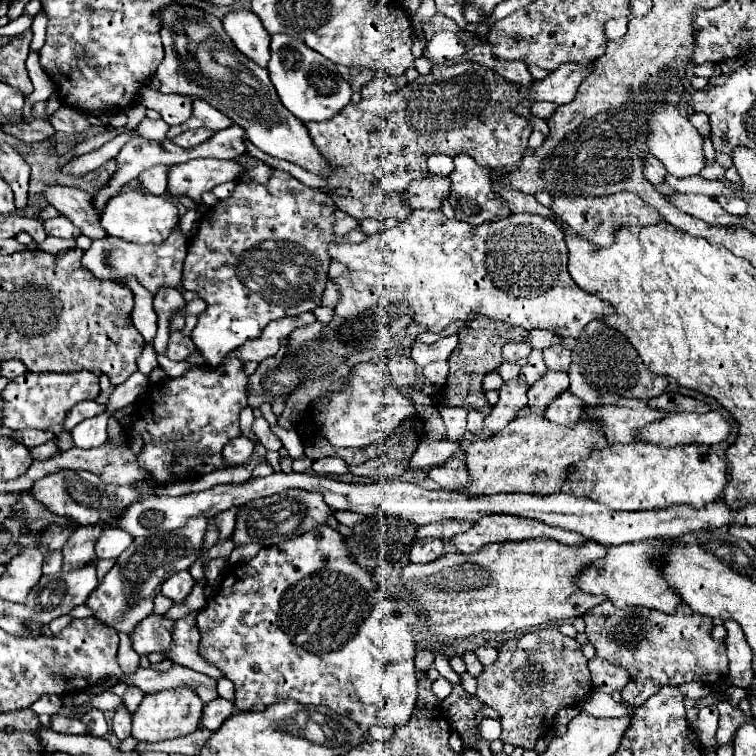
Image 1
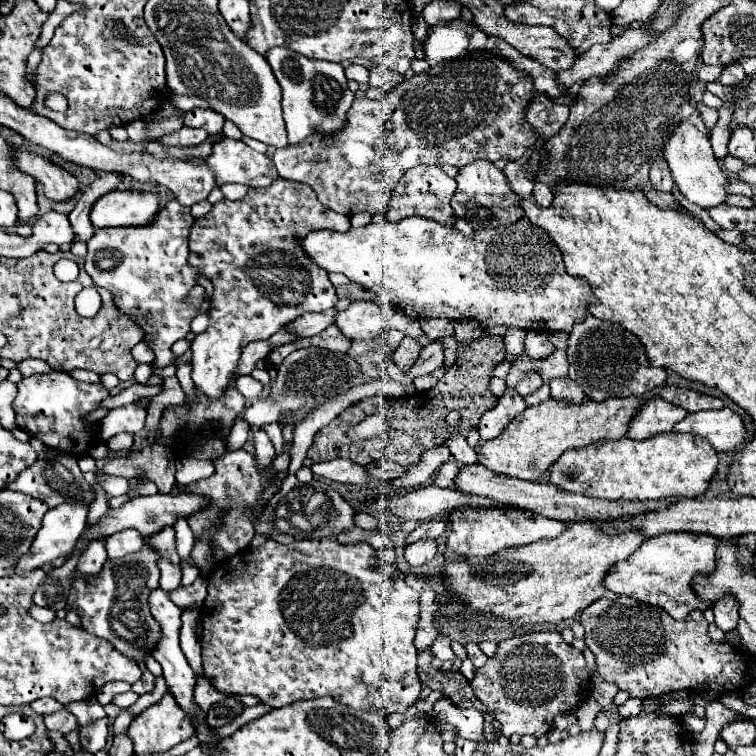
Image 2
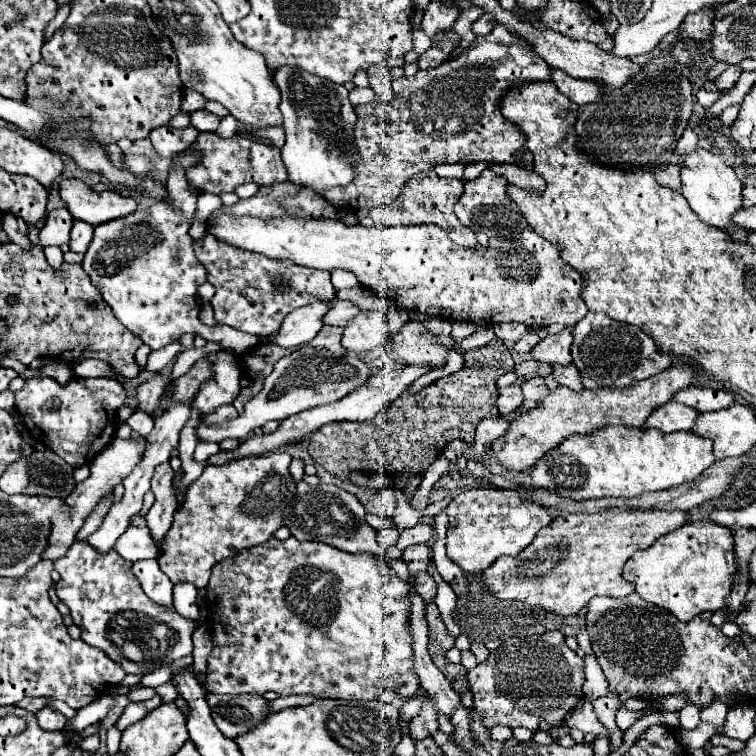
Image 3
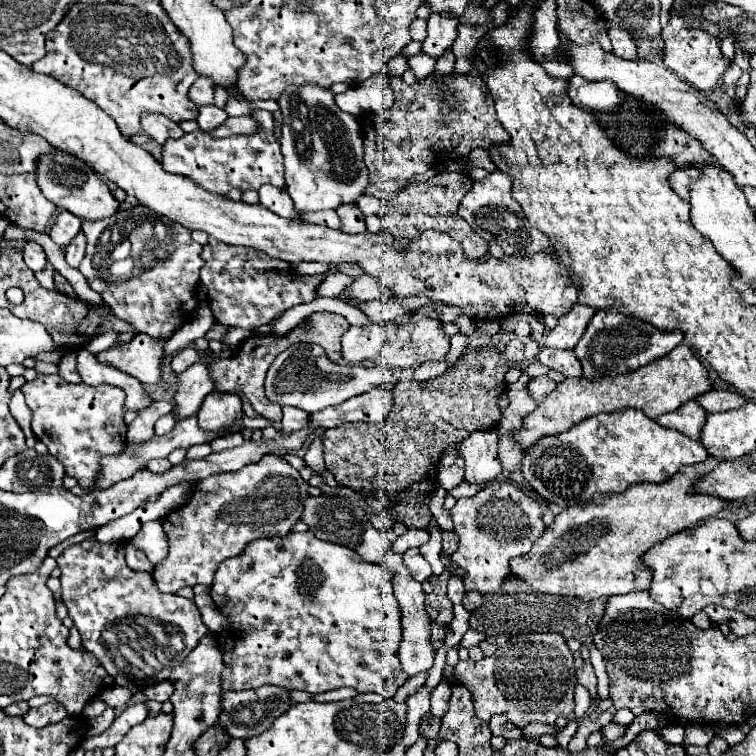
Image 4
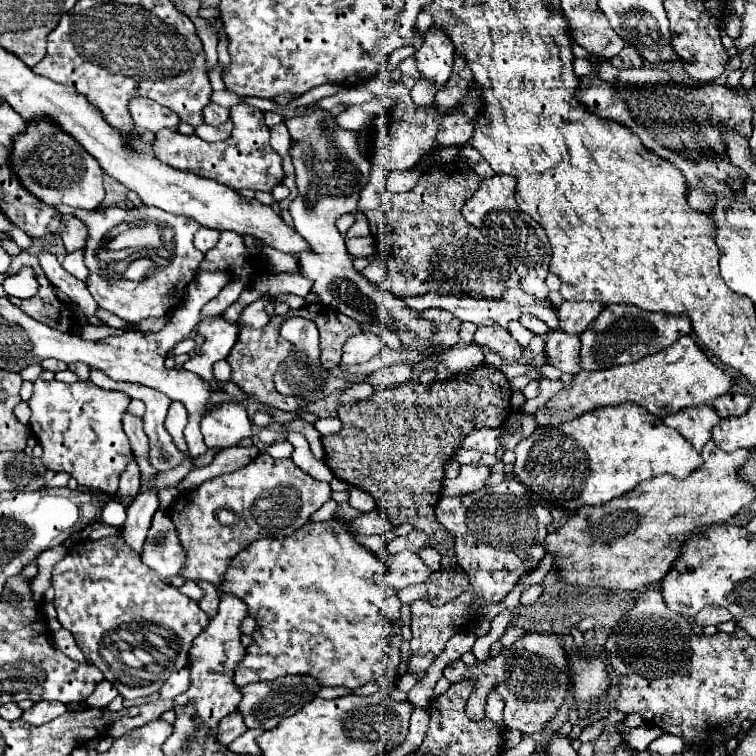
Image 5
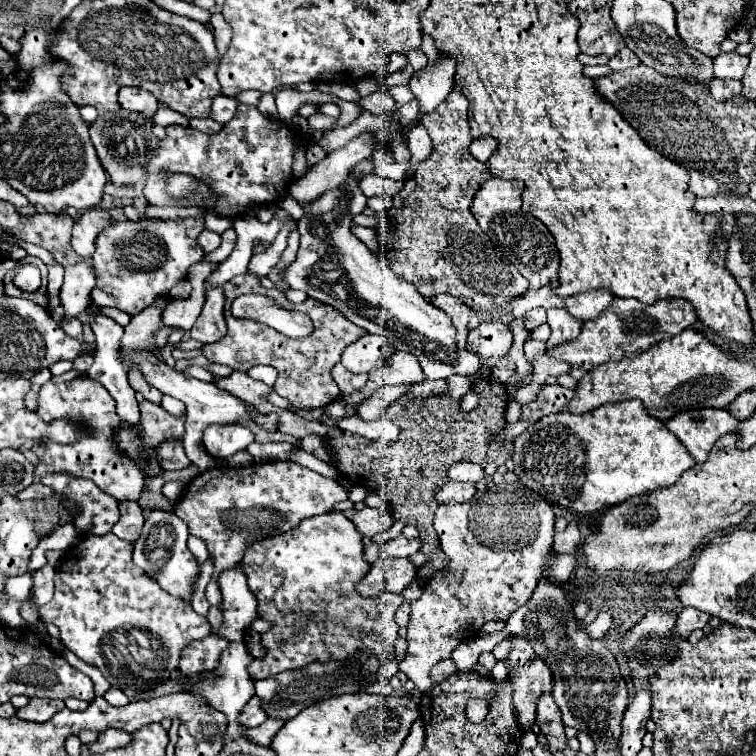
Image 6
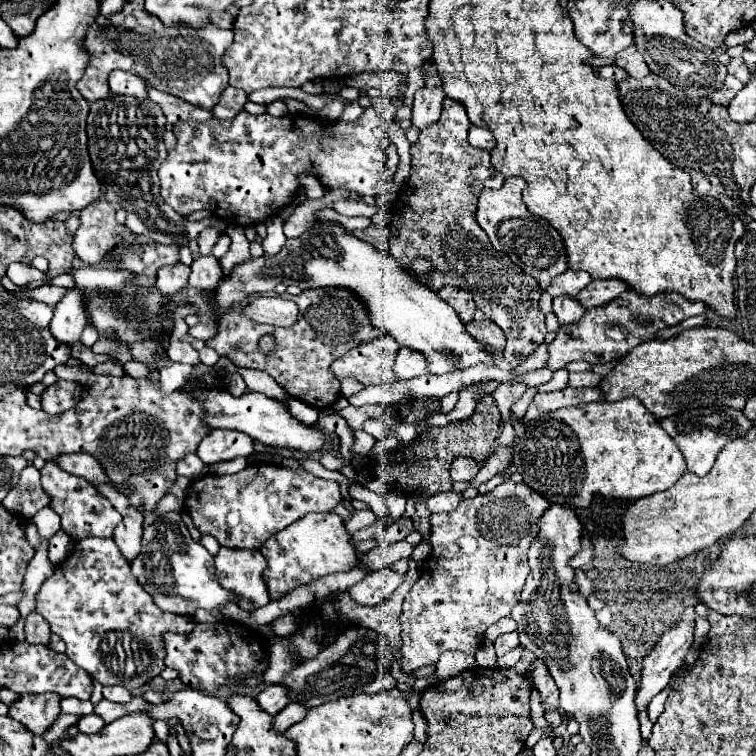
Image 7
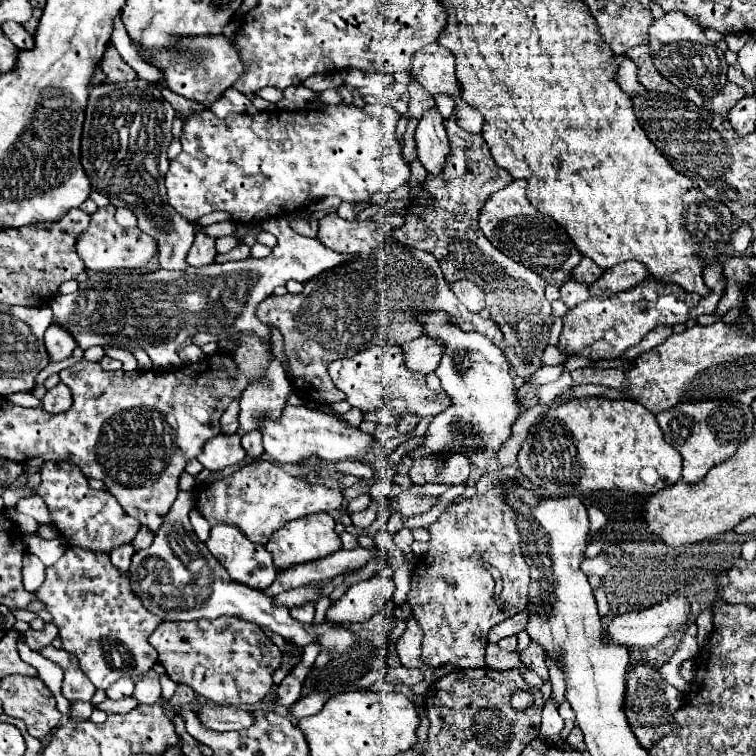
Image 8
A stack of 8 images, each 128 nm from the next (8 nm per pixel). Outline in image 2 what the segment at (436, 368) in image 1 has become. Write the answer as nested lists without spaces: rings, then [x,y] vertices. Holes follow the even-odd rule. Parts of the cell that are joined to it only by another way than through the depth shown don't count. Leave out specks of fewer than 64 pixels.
[[[453,335],[444,337],[440,341],[443,344],[445,352],[444,364],[446,367],[451,368],[457,358],[458,341]]]

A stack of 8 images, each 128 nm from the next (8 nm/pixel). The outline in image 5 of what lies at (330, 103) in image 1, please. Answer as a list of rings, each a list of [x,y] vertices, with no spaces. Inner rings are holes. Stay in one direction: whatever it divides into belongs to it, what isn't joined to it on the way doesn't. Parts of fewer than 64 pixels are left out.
[[[310,110],[306,116],[296,116],[290,120],[284,120],[290,136],[296,140],[296,144],[290,148],[290,156],[292,156],[292,164],[296,168],[296,184],[298,184],[298,198],[290,204],[288,212],[294,218],[294,228],[296,232],[308,242],[308,250],[298,254],[298,266],[300,266],[300,274],[308,280],[312,280],[312,294],[318,296],[318,300],[334,310],[338,310],[340,314],[346,314],[348,318],[356,320],[358,324],[378,324],[390,332],[394,332],[400,342],[406,348],[414,348],[418,350],[424,358],[434,360],[442,366],[446,366],[452,374],[464,374],[468,370],[474,370],[476,366],[480,366],[484,362],[484,350],[476,344],[468,344],[468,346],[436,346],[434,344],[434,336],[436,336],[436,324],[422,318],[418,310],[408,308],[406,302],[386,290],[380,290],[378,286],[374,286],[372,282],[368,282],[354,266],[356,256],[350,254],[350,250],[346,248],[346,240],[342,238],[340,230],[336,228],[336,222],[342,214],[346,212],[356,212],[358,210],[358,200],[360,200],[360,192],[362,188],[370,182],[370,174],[372,174],[372,166],[370,162],[358,152],[356,146],[356,138],[358,132],[348,132],[348,130],[340,130],[334,124],[334,116],[330,116],[328,112],[322,110]]]

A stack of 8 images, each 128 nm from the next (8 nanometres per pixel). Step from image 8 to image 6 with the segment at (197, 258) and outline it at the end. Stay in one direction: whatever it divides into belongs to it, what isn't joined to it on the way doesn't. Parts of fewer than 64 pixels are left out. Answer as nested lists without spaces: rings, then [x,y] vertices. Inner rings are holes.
[[[214,286],[204,290],[204,306],[202,314],[194,322],[190,336],[200,342],[216,342],[226,334],[224,322],[224,288]]]

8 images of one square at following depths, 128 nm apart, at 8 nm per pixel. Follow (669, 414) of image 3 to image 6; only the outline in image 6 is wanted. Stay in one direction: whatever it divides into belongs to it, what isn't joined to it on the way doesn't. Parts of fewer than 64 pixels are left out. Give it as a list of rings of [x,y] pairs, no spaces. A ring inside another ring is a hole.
[[[700,408],[680,412],[666,422],[666,428],[686,446],[696,464],[708,460],[710,450],[722,434],[736,432],[740,420],[736,420],[728,410],[720,408]]]

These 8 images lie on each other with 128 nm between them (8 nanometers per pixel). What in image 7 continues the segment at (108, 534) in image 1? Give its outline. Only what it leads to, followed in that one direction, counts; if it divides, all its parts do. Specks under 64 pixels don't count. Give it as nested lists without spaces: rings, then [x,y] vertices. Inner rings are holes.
[[[180,510],[158,516],[156,522],[144,530],[142,552],[132,562],[132,574],[164,612],[194,616],[198,608],[220,612],[228,602],[240,604],[238,594],[220,586],[210,552],[200,542],[192,540]]]

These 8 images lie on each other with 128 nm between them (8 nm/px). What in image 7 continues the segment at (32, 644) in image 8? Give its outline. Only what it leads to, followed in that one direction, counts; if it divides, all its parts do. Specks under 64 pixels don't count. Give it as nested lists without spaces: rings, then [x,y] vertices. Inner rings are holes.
[[[38,612],[28,614],[24,630],[26,630],[26,642],[28,644],[48,644],[50,642],[50,636],[52,636],[50,624]]]

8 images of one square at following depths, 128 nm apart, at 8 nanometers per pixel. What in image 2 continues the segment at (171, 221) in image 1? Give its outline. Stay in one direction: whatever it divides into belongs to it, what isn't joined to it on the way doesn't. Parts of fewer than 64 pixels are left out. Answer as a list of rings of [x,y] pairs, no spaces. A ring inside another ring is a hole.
[[[112,190],[98,198],[90,210],[96,228],[108,226],[142,226],[148,224],[158,210],[158,196],[152,192]]]

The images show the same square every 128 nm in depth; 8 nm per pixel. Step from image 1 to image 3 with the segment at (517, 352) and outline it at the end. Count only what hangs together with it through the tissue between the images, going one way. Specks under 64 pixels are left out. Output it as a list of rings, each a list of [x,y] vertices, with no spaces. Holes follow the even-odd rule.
[[[510,322],[510,324],[500,324],[500,326],[494,326],[494,334],[496,338],[504,340],[504,342],[518,342],[520,338],[524,338],[526,334],[530,332],[528,326],[520,324],[520,322]]]

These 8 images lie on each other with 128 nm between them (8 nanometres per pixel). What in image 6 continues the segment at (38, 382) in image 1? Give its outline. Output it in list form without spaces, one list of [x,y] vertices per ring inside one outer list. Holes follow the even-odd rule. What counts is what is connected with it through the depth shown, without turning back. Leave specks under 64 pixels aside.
[[[80,376],[68,382],[48,382],[40,388],[38,394],[38,410],[40,418],[44,422],[56,420],[60,416],[70,416],[78,422],[84,422],[84,426],[90,428],[90,436],[80,438],[74,444],[46,444],[46,452],[40,458],[36,466],[36,476],[46,474],[46,472],[64,472],[64,474],[74,474],[78,478],[92,480],[100,490],[106,494],[114,496],[118,502],[122,500],[138,500],[142,486],[144,486],[144,476],[142,472],[136,470],[136,464],[126,456],[120,454],[112,442],[112,434],[120,424],[120,418],[114,408],[114,400],[108,394],[108,390],[98,382],[88,376]]]

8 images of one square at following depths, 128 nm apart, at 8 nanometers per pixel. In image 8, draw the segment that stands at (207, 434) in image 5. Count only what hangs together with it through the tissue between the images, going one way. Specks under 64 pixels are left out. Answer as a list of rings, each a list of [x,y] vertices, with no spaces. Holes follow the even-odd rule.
[[[218,434],[216,438],[208,440],[208,446],[204,446],[202,454],[198,456],[200,464],[210,472],[218,472],[228,466],[240,464],[244,458],[246,458],[246,452],[240,446],[238,434],[232,434],[232,436]]]

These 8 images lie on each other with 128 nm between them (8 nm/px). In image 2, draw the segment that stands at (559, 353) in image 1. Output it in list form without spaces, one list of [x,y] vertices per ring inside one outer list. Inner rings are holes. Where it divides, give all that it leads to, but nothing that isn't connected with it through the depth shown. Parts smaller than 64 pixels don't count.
[[[528,332],[526,342],[524,342],[524,348],[526,348],[526,354],[532,354],[536,358],[548,356],[554,350],[554,346],[550,344],[548,336],[544,336],[540,332]]]

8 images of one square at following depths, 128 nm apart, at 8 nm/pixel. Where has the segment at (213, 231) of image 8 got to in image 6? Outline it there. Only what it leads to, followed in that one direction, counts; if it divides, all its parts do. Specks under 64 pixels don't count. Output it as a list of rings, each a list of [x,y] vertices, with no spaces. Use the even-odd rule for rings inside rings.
[[[202,230],[200,236],[196,238],[196,242],[202,246],[204,254],[210,254],[214,252],[218,246],[220,246],[220,236],[216,232],[210,232],[210,230]]]

